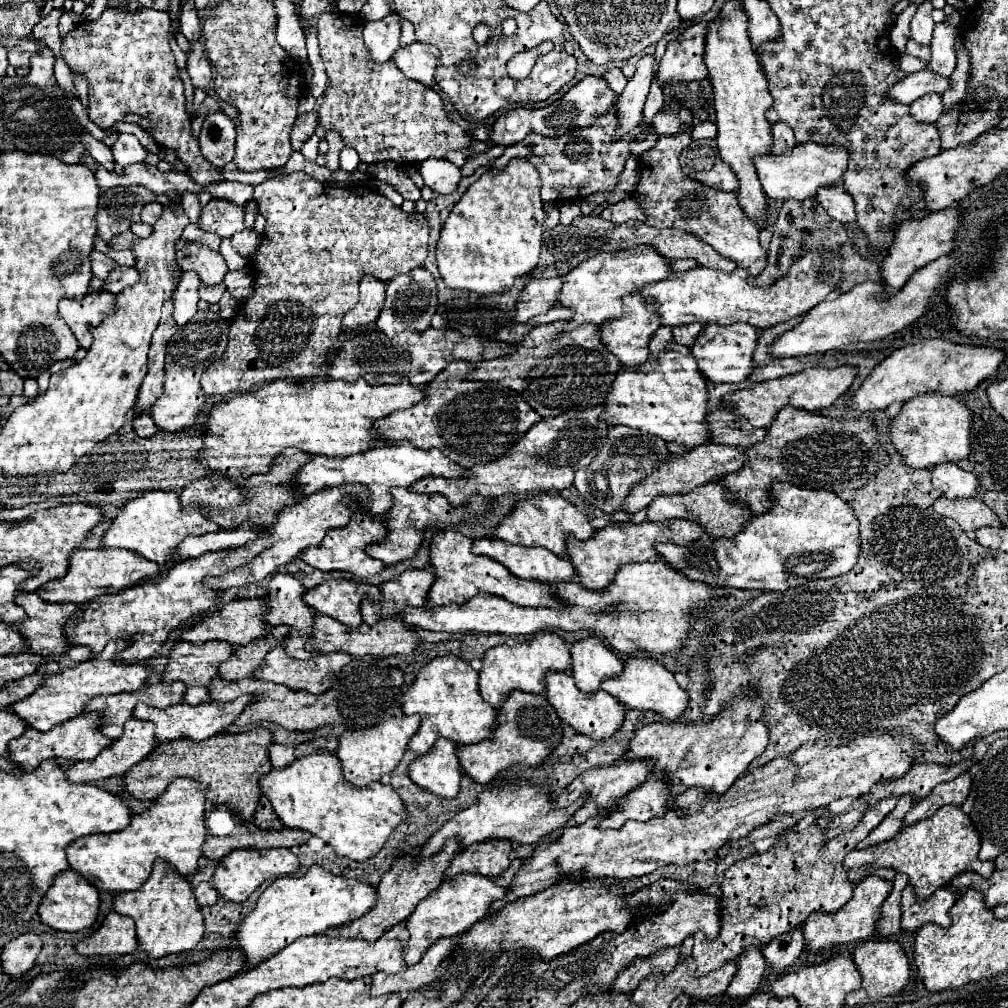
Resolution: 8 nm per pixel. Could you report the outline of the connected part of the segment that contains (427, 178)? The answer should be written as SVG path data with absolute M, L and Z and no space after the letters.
M426 159L420 163L420 175L424 183L436 193L454 193L462 173L460 169L448 159Z

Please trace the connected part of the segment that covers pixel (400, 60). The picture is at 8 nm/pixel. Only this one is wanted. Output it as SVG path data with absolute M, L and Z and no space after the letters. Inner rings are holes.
M412 43L404 49L398 49L392 59L406 77L410 77L418 83L424 83L426 87L434 85L436 65L440 59L438 47L424 45L424 43Z

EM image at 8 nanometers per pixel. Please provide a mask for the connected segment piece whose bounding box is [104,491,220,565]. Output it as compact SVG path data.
M148 491L140 495L138 499L132 499L124 505L124 509L118 511L118 515L112 519L112 527L104 535L104 547L106 549L128 549L134 551L146 559L156 561L158 565L168 563L168 555L184 541L184 537L200 537L212 531L218 531L220 527L202 511L200 505L192 503L182 507L180 497L174 491Z

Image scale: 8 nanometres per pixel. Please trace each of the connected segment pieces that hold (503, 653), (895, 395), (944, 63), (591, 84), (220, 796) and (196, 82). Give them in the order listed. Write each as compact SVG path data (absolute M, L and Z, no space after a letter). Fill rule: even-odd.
M540 631L524 643L502 643L486 651L482 659L480 681L478 681L480 695L494 709L500 709L508 693L516 689L526 693L542 693L546 689L544 677L548 671L570 671L570 669L572 669L572 655L568 643L552 631Z
M924 339L920 343L896 349L890 357L876 365L870 377L854 393L850 407L860 411L874 411L886 409L894 401L908 401L928 391L940 391L950 395L972 391L982 379L988 379L998 371L1004 357L1004 351L996 347L962 345L946 339Z
M943 22L935 25L932 45L930 45L931 59L926 69L930 69L940 77L950 77L950 73L956 67L954 42L957 31L957 28Z
M586 75L564 97L560 97L558 101L554 101L546 107L538 107L538 109L516 107L516 109L510 109L504 115L500 115L494 121L490 141L496 145L514 145L530 133L538 133L538 135L546 135L546 137L558 137L558 135L568 133L570 129L590 127L598 117L602 117L604 113L608 113L612 109L614 101L616 101L616 93L610 89L610 85L606 83L604 77Z
M254 727L244 733L218 733L200 743L188 739L158 743L144 761L140 761L136 767L132 767L132 771L124 775L126 787L136 799L154 801L168 789L174 779L190 777L204 785L208 801L214 805L226 805L228 809L232 805L232 809L242 819L252 819L262 795L260 779L272 771L268 755L268 747L272 743L272 733L264 727Z
M194 43L190 47L190 53L188 53L188 67L186 67L190 79L192 79L192 85L196 89L204 89L206 93L210 93L210 85L212 85L212 67L206 59L206 53L202 51L202 45L200 43Z

